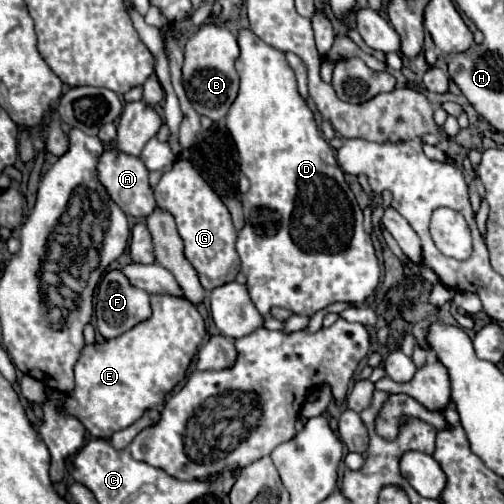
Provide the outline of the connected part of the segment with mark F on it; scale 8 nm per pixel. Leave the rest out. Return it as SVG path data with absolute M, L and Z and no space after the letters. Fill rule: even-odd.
M107 271L99 285L97 285L97 297L95 297L95 315L97 315L97 329L105 339L115 339L135 327L137 323L151 317L151 305L149 305L149 293L143 289L137 289L129 283L129 279L119 271Z

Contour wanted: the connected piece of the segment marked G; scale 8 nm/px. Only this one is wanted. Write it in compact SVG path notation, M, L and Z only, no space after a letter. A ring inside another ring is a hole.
M179 157L173 163L173 169L163 173L154 188L154 196L157 207L173 215L177 231L183 239L183 255L197 271L201 287L209 293L215 287L235 281L235 275L239 273L239 255L235 251L237 231L233 227L229 209L225 207L221 197L213 191L213 187L193 167L193 163L185 157ZM171 195L177 195L175 201Z

